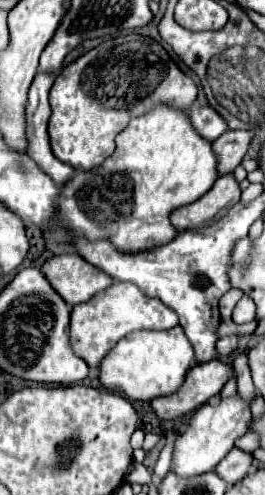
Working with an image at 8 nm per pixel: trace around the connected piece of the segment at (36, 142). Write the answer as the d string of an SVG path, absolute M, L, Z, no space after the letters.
M37 74L29 88L29 98L27 98L27 108L25 108L27 154L39 164L39 168L43 168L43 172L47 172L55 180L55 184L65 186L75 176L75 168L57 160L49 144L47 122L51 116L51 108L49 108L47 98L49 98L51 86L53 86L51 76Z

